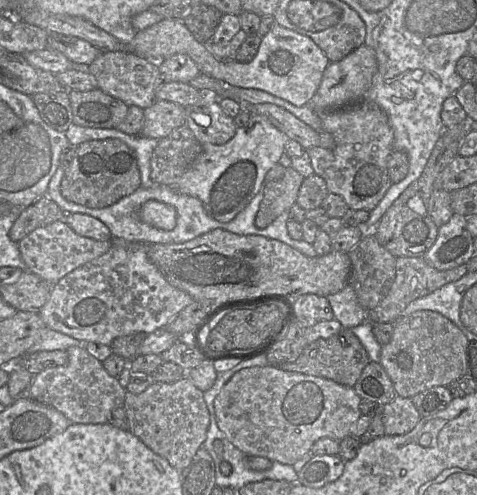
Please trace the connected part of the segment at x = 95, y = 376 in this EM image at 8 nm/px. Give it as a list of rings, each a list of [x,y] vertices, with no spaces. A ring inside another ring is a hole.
[[[71,346],[66,352],[69,357],[66,365],[44,369],[34,376],[30,399],[54,408],[76,424],[108,423],[112,410],[116,407],[123,407],[126,389],[119,384],[117,378],[109,375],[103,364],[90,355],[84,347]]]

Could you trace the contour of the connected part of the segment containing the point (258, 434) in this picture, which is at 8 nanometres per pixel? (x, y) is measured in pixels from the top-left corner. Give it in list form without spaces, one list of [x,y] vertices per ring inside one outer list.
[[[271,365],[267,366],[254,366],[250,368],[243,368],[237,371],[222,387],[219,394],[214,400],[214,408],[216,415],[216,422],[219,429],[226,435],[227,439],[236,446],[239,450],[245,453],[247,456],[263,456],[270,459],[272,462],[280,462],[283,464],[293,465],[299,459],[301,459],[305,453],[309,452],[312,445],[322,437],[328,437],[342,440],[346,436],[350,435],[353,425],[355,425],[358,418],[362,415],[359,410],[359,404],[361,402],[360,397],[356,393],[355,389],[350,386],[344,386],[337,382],[312,375],[307,375],[294,371],[282,370],[278,367]]]

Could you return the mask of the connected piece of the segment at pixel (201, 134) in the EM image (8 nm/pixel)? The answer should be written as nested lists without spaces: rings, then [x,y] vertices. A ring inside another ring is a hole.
[[[217,100],[186,106],[185,124],[200,144],[223,145],[234,137],[237,130],[234,119],[223,111]],[[193,113],[209,115],[211,118],[210,125],[204,127],[197,124],[192,117]]]

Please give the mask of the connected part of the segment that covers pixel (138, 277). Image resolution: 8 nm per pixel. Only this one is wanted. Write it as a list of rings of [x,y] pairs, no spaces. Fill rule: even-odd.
[[[148,243],[111,246],[102,256],[73,270],[52,286],[48,301],[39,310],[46,327],[83,342],[110,346],[114,339],[134,333],[150,334],[168,322],[194,300],[172,286],[147,256]]]

